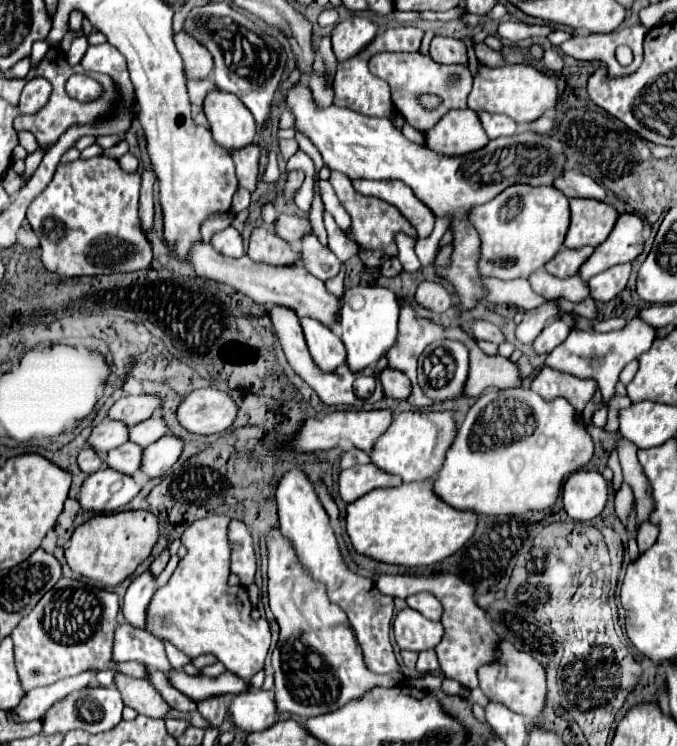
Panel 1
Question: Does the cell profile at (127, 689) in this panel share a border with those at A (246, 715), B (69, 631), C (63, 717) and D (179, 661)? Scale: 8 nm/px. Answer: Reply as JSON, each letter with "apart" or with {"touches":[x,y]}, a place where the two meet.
{"A":"apart","B":{"touches":[129,675]},"C":{"touches":[119,694]},"D":"apart"}

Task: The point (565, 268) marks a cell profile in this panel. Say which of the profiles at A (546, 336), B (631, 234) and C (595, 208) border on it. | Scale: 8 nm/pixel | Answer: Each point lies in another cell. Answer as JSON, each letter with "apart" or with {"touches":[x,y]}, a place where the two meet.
{"A":"apart","B":{"touches":[584,262]},"C":{"touches":[579,247]}}

